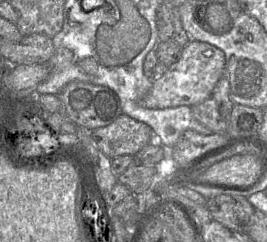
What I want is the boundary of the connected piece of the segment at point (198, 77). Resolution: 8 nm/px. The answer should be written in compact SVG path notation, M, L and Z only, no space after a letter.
M191 40L182 48L180 59L174 64L167 66L167 71L158 79L152 80L150 91L142 97L139 105L149 109L165 109L177 106L193 107L212 97L212 92L218 80L224 75L226 58L224 52L206 42Z

